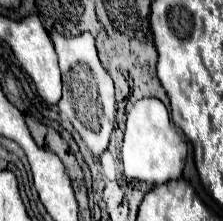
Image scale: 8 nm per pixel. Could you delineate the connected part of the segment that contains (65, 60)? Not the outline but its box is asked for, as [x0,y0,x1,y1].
[52,33,118,157]

